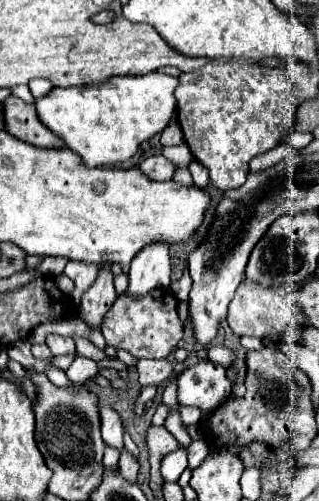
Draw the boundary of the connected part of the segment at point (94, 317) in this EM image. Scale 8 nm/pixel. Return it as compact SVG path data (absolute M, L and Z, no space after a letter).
M110 265L98 267L98 277L92 283L90 289L86 289L80 297L78 305L78 315L92 327L100 325L106 311L112 307L116 301L116 291L114 291L114 275L110 271Z

